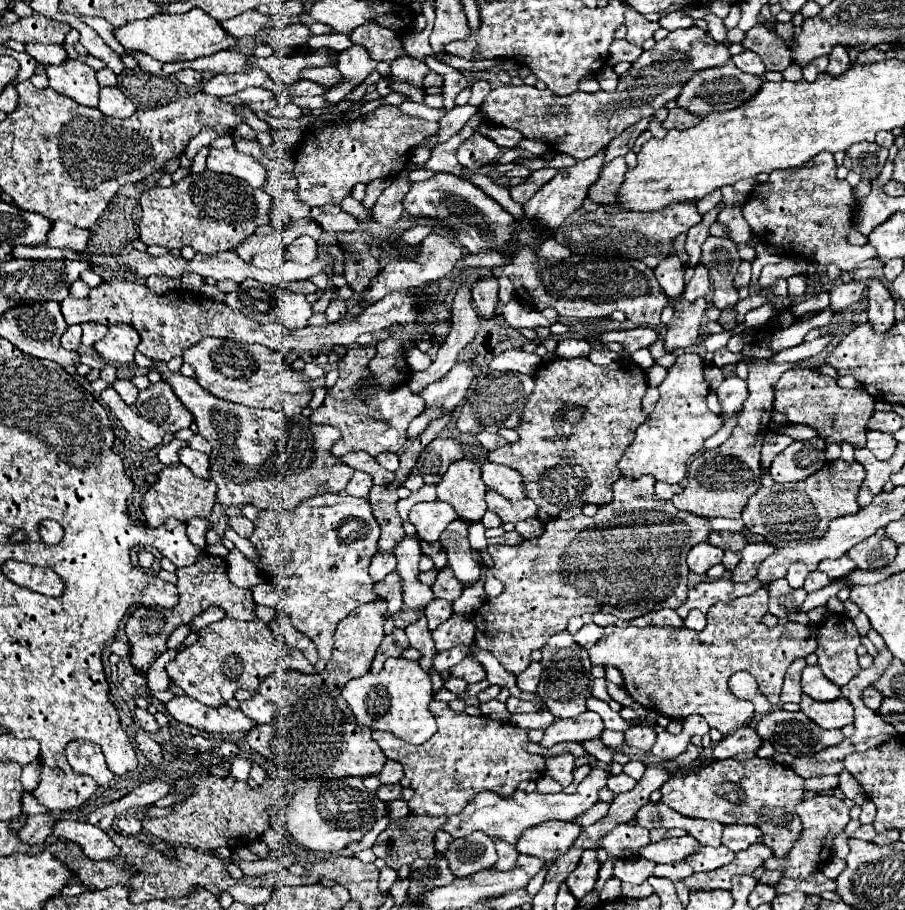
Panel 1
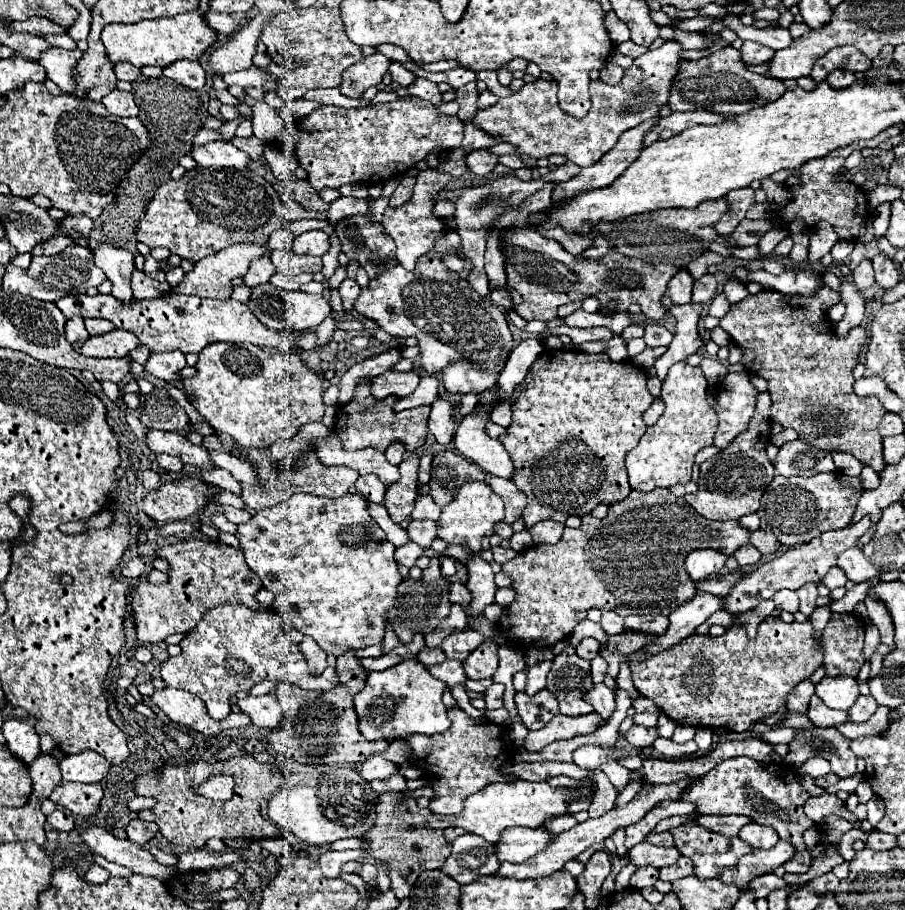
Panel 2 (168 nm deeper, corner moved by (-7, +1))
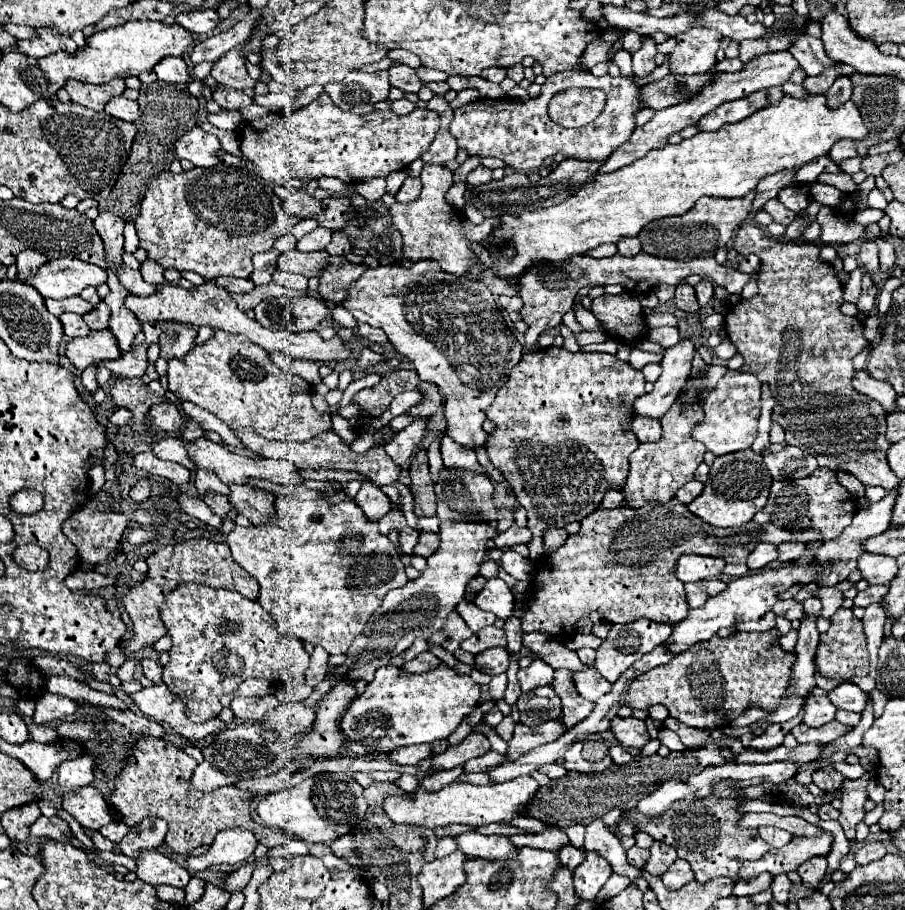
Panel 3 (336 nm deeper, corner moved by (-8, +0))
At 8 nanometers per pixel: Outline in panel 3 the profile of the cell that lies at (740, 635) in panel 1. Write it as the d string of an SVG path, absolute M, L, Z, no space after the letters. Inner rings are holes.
M776 630L732 632L726 638L716 634L704 644L694 644L684 656L674 656L668 664L634 678L624 704L632 710L648 710L654 704L662 704L672 718L702 730L730 726L732 720L744 714L752 704L758 704L770 714L776 710L776 704L780 704L784 688L788 688L792 660L796 660L794 654L772 644L774 636Z

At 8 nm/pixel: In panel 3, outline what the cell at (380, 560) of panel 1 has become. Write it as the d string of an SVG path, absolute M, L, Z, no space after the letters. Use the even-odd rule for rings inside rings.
M422 532L418 538L418 544L414 546L414 554L428 558L430 554L434 554L440 548L440 536L438 534L426 534Z

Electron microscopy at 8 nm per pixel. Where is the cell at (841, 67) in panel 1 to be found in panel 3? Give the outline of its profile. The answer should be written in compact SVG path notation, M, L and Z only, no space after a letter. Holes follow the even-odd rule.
M848 76L836 78L836 82L830 86L830 90L824 96L826 96L826 106L828 108L840 108L852 96L852 82L850 82L850 78Z

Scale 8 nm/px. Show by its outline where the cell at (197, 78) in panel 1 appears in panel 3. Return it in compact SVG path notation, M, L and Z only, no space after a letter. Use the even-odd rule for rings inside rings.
M174 56L162 58L154 66L154 72L156 72L158 80L164 80L164 82L182 82L182 84L188 84L192 80L186 62L182 58L174 58Z

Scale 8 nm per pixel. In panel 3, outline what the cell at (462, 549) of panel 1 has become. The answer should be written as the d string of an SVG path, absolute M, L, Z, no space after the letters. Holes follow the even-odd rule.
M492 578L486 582L484 590L478 592L474 604L480 610L494 612L500 620L508 620L514 610L514 594L510 592L510 588L506 586L504 580Z

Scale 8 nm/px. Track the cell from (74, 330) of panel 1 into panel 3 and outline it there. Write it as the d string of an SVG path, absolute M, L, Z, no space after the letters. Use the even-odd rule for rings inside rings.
M62 314L58 320L62 322L64 334L66 334L68 338L88 336L88 332L90 332L90 328L86 326L86 322L84 322L82 316L78 316L78 314Z

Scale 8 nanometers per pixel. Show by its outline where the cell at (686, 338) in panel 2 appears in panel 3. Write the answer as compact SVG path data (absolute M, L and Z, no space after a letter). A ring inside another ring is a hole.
M680 340L680 344L666 350L662 364L662 374L654 382L654 390L650 394L644 394L634 402L634 416L654 418L660 420L676 396L680 394L680 388L684 386L686 378L690 376L692 368L692 356L694 356L694 344L690 340Z

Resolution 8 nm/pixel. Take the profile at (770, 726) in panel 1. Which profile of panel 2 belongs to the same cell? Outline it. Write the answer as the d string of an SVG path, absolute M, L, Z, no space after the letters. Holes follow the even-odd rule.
M815 725L811 729L797 729L795 739L789 743L785 761L799 767L799 763L815 755L825 757L831 763L831 771L841 779L857 773L857 757L851 751L851 739L841 735L837 729L823 729Z

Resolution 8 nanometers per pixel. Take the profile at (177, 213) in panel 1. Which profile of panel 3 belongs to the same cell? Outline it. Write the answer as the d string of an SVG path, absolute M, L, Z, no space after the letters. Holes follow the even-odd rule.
M216 164L214 168L194 168L190 172L174 174L170 170L160 172L140 202L140 214L134 220L138 230L138 248L146 250L148 258L158 262L162 268L176 268L180 272L192 270L206 280L218 276L248 278L252 274L252 256L272 248L274 240L286 236L296 226L296 216L288 216L282 208L282 200L254 172L238 170L234 166Z

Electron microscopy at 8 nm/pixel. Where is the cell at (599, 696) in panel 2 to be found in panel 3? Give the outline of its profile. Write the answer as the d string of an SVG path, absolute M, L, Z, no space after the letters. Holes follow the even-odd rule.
M586 668L586 670L578 670L576 674L572 674L572 682L576 684L576 690L590 702L596 702L600 696L604 696L606 692L610 692L610 682L606 682L600 672L596 668Z

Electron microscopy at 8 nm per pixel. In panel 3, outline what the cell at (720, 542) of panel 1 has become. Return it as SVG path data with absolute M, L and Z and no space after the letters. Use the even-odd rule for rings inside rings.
M780 544L778 546L778 554L780 554L780 562L784 564L792 564L798 562L806 552L804 544Z

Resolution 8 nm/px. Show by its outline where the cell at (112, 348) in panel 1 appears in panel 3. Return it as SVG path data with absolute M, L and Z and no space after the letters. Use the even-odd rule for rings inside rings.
M92 330L88 336L70 340L66 344L66 358L78 370L86 370L88 366L92 366L96 362L114 360L118 356L120 356L118 344L108 330L100 330L100 332Z

